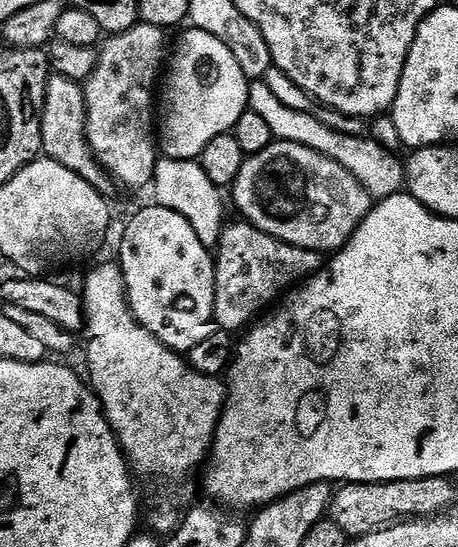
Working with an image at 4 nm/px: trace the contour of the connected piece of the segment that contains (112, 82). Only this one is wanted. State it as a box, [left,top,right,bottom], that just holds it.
[83,22,167,189]

